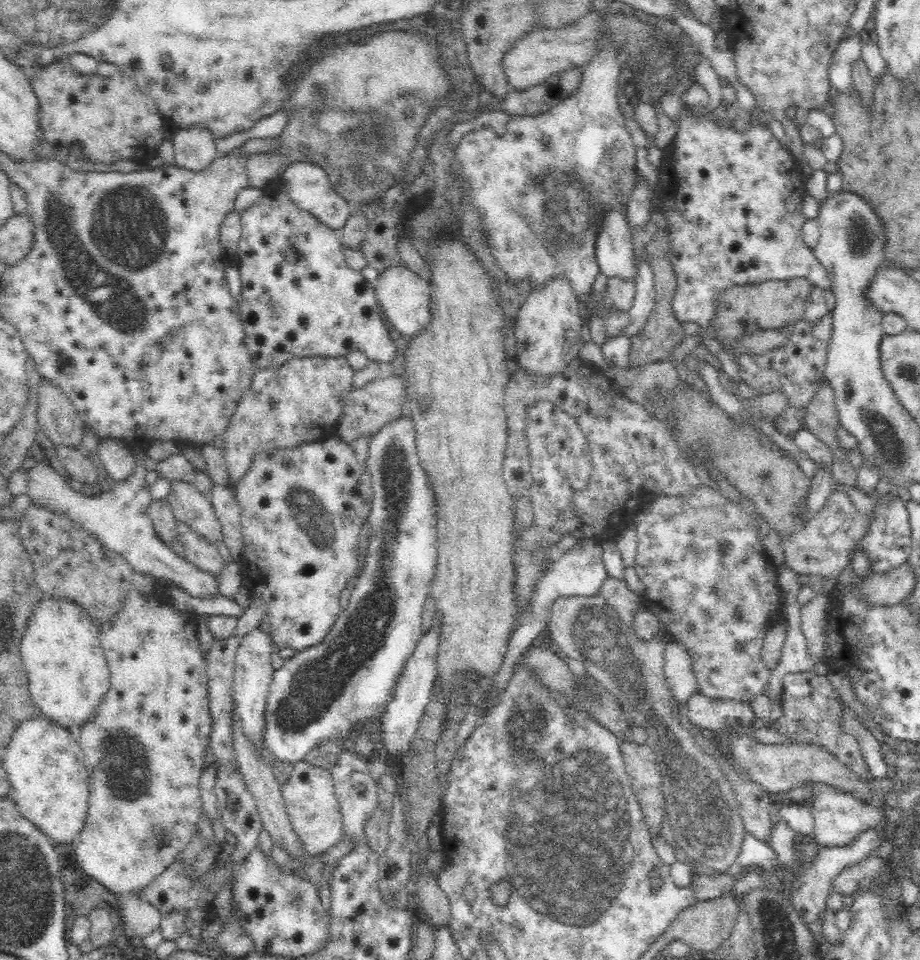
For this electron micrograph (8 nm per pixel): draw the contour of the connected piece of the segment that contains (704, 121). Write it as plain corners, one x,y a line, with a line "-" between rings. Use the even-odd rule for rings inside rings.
683,107
679,112
679,128
676,136
662,148
662,163
658,167
658,188
655,190
655,201
658,205
658,210
665,214
666,232
669,237
668,248
666,248
667,262
670,264
672,271
675,273
676,286
674,294
672,294
671,307
674,316
681,323
696,322
696,324
707,328
712,312
714,312
714,302
716,302
716,294
718,290
722,290
724,286
730,284
760,284
761,282
771,280
788,281
792,279
807,278
812,285
822,287
824,290
836,292
833,288
834,278
830,277
830,273
826,270
826,265
822,264
818,259
814,248
804,241
802,230
807,222
802,206
805,204
805,196
810,192
810,184
805,181
805,173
802,170
800,161
794,157
794,153
788,147
785,139
776,138
772,133
768,122
762,123
758,119
750,116
748,126
736,126
734,122
734,112
736,107
727,107
723,112
718,110
717,117
710,116
710,110
696,112
688,107

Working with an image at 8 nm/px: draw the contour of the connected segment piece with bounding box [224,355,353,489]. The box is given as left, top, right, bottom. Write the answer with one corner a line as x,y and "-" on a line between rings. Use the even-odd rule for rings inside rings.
344,355
310,357
308,359
295,358
292,360
287,360
284,364
280,364
278,366
275,365
275,366
270,366
268,368
257,369
257,371
254,373
253,381
252,381
252,384
250,385
249,391
246,392
246,394
242,397
241,403
238,405
238,408
237,408
237,414
234,415
233,422
230,423
229,430
225,432
225,436
224,436
224,439
227,442
226,448
224,448
225,459
226,459
226,462
228,463
228,466
230,467
232,489
234,489
233,484
236,483
236,480
238,480
238,478
242,476
244,472
246,472
248,466
250,466
250,460
252,460
252,456
254,456
254,452
256,452
256,450
260,448
290,448
290,446
296,446
296,444
316,441
317,439
332,435
334,433
336,417
338,417
338,408
340,408
340,404
342,404
342,396
344,396
344,394
348,394
348,390
350,390
350,386
352,386
352,376
353,376
353,368
348,364
348,361
346,361
346,357
344,357

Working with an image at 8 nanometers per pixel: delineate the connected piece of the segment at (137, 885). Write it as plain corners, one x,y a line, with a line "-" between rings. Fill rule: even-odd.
132,590
129,599
123,606
123,611
113,621
100,626
101,645
109,664
110,673
112,673
112,688
110,688
110,692
106,693
98,719
90,726
82,728
82,735
78,740
81,753
85,756
86,766
89,768
91,783
89,786
89,816
86,818
82,834
79,834
80,842
74,847
76,859
82,870
120,898
130,894
141,894
143,888
148,887
176,860
176,857
185,850
191,841
194,826
197,826
203,810
198,780
204,769
203,754
210,743
209,734
212,732
213,725
207,700
207,676
204,658
200,651
200,643
196,638
197,623
197,617
191,616
189,619
188,614
182,614
182,612
170,608
170,605
165,604
160,596
146,600
140,593

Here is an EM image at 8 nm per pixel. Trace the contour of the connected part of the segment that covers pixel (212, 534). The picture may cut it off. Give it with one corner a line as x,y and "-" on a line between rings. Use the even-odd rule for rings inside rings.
182,478
169,481
170,494
166,499
176,520
186,523
213,543
221,540
222,533
210,497
203,495
194,483
184,482

